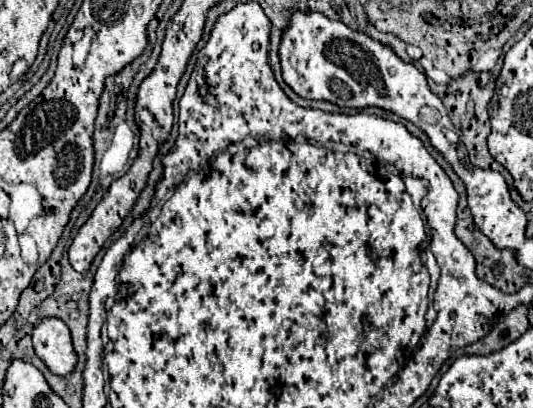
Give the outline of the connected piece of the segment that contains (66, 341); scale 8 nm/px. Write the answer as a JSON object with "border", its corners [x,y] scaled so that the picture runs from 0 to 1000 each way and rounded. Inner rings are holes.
{"border":[[[75,779],[60,814],[68,873],[101,917],[124,922],[143,892],[143,868],[131,833],[131,809],[113,779]]]}

